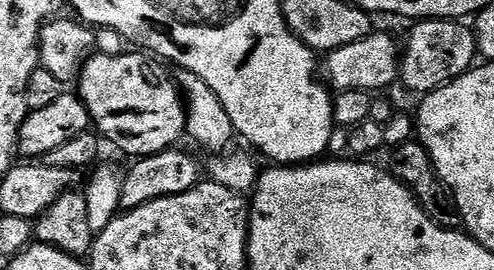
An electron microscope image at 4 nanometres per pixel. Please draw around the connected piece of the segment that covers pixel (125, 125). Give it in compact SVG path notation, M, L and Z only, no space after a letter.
M139 49L122 55L95 53L83 64L77 80L77 94L89 109L94 130L117 150L135 159L170 151L179 138L187 135L183 92L179 90L176 76L166 69L158 58Z

